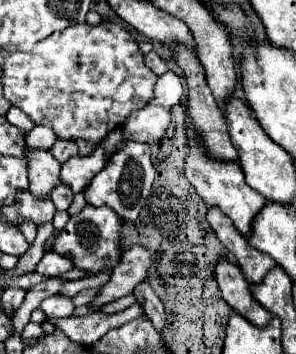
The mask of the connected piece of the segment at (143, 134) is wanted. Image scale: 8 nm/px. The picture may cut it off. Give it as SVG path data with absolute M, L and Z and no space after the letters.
M147 105L145 109L131 113L129 119L123 123L123 141L107 155L107 161L113 153L117 153L125 143L139 141L139 143L159 143L165 137L165 131L171 123L171 111L165 107Z

